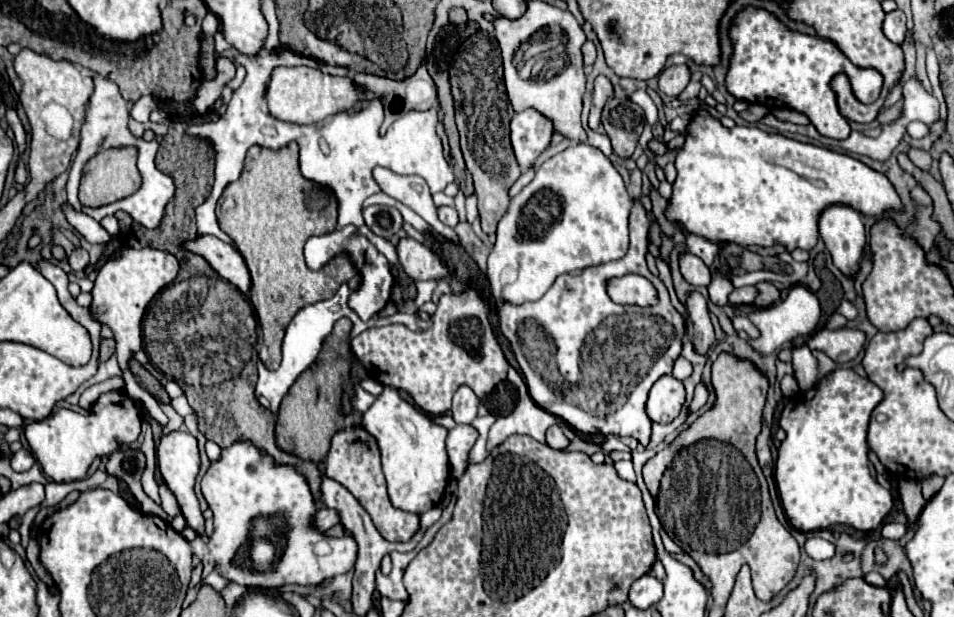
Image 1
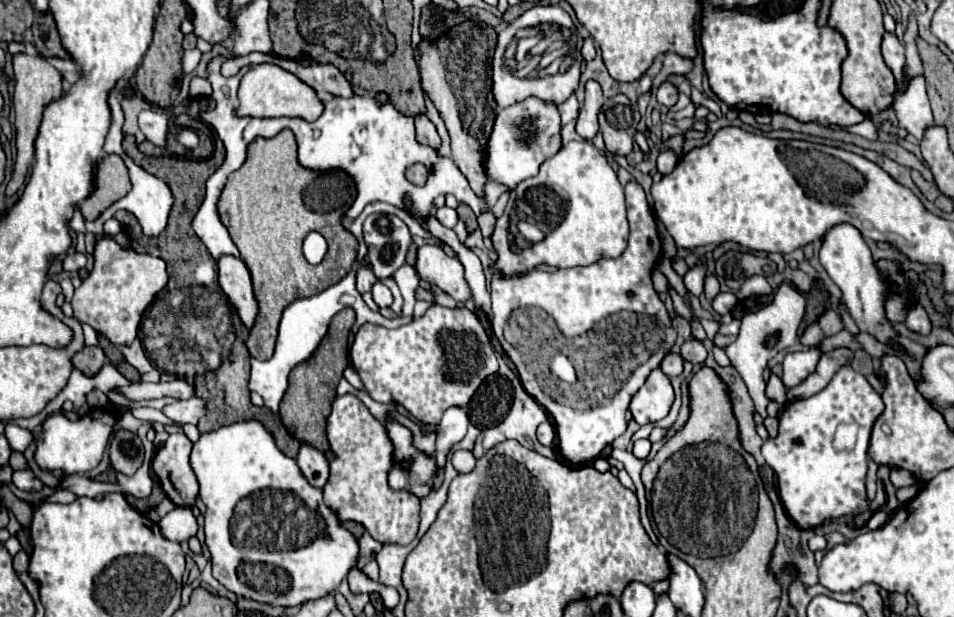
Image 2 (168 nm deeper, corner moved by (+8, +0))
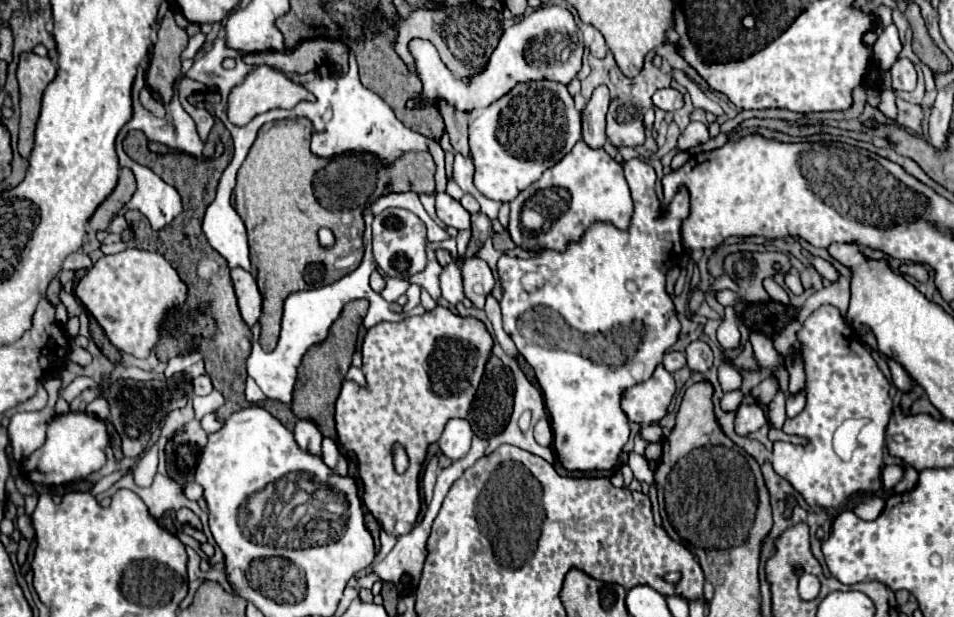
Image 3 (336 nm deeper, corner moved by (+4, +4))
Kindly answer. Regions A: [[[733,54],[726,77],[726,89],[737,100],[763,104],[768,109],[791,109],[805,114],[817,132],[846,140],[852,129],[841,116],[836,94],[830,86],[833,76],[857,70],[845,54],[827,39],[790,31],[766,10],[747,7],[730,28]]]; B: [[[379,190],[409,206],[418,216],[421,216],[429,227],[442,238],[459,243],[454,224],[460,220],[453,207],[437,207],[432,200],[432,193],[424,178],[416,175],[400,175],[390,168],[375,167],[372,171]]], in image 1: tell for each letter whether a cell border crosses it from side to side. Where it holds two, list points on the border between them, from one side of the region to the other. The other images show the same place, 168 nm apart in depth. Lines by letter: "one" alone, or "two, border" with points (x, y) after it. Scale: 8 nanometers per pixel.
A: one
B: two, border (438, 207), (437, 217), (441, 221), (452, 225)

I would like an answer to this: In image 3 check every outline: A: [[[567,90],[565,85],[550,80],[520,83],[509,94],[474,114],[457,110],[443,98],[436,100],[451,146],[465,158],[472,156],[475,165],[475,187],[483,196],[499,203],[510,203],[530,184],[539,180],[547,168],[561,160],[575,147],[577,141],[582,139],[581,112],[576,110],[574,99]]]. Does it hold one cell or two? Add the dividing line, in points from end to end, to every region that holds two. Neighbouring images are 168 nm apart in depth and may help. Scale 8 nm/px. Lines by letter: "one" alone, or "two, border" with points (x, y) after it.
A: two, border (471, 114), (467, 125), (467, 143), (471, 154)

